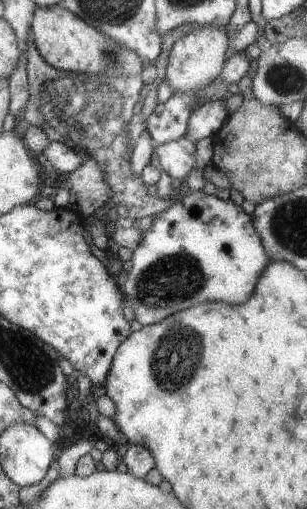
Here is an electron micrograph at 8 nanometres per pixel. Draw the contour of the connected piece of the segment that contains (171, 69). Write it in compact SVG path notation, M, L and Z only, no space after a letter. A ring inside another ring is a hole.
M192 24L195 27L191 32L178 38L171 47L167 56L165 81L172 89L173 94L194 93L209 85L222 70L227 61L227 38L225 29L217 29L212 25Z

